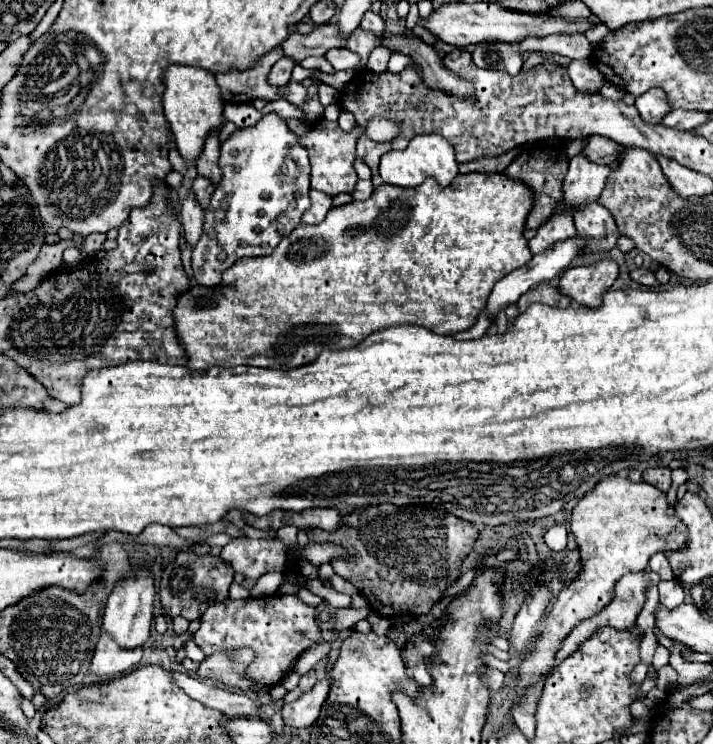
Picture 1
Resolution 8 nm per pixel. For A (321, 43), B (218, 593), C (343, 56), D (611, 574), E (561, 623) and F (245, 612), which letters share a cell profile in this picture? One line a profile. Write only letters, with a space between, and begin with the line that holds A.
A
B
C
D E
F

